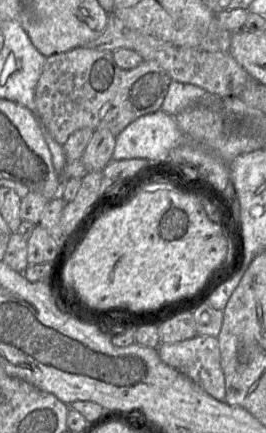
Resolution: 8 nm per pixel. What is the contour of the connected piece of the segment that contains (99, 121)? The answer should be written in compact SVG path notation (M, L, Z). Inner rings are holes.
M85 47L47 57L35 89L35 115L52 138L64 145L76 130L108 129L115 137L139 117L159 111L167 94L171 77L155 62L143 60L132 69L120 68L109 50Z

